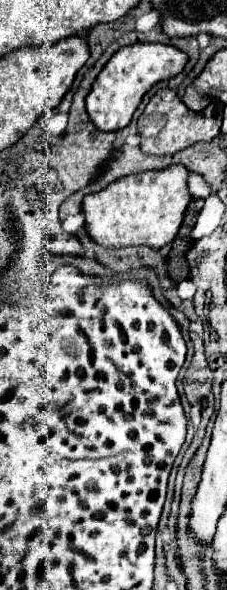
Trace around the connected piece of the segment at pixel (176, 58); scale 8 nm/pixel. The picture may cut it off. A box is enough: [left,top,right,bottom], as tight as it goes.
[86,43,188,131]

